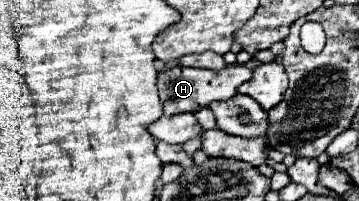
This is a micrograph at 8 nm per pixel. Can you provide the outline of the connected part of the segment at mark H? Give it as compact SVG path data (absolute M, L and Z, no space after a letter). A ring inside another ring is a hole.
M243 64L225 66L223 70L205 70L205 68L187 68L187 66L173 66L167 70L161 70L157 74L157 88L159 98L163 102L163 114L173 116L181 112L197 112L201 108L207 108L215 100L227 100L233 94L237 94L237 86L247 82L251 78L251 70Z

